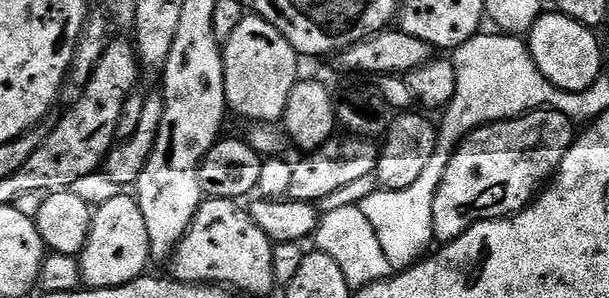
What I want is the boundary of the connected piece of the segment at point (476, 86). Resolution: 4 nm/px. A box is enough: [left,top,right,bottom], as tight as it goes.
[359,34,546,270]

